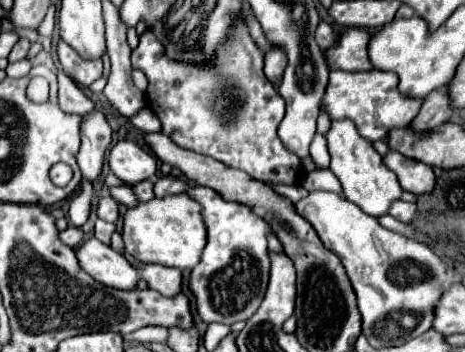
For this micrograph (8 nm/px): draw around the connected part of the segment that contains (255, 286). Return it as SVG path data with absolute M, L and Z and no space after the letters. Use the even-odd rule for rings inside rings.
M194 185L188 193L202 205L208 231L202 259L190 273L190 289L196 295L198 313L204 323L218 321L232 325L246 321L260 307L266 293L270 275L268 235L272 235L272 229L246 205L226 201L214 189Z

